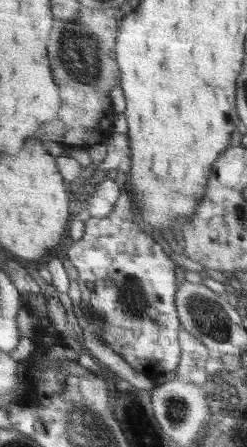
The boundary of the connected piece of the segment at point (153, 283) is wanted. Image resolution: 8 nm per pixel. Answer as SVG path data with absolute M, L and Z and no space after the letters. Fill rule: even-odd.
M121 198L117 205L118 208L116 208L116 211L112 211L106 217L91 217L85 221L85 228L83 229L84 234L82 235L82 238L77 240L77 242L74 241L70 249L68 249L67 257L77 269L79 277L76 281L78 282L78 286L80 286L81 301L83 301L83 305L85 305L85 307L89 307L89 313L101 313L101 317L104 317L101 319L101 324L99 325L99 328L104 333L101 335L101 337L103 337L102 342L110 349L113 349L114 353L122 356L123 360L126 361L130 367L133 367L138 373L142 373L147 379L155 381L161 379L161 376L168 373L168 371L176 370L179 366L179 359L181 356L181 347L178 339L178 332L180 331L181 323L175 308L175 295L179 285L179 282L176 280L176 273L174 272L177 264L174 264L172 259L164 253L162 246L154 241L154 238L152 238L146 229L143 230L138 226L138 224L125 217L125 214L123 213L124 211L128 211L128 202L124 202L124 199ZM107 279L112 281L110 285L104 285ZM87 282L94 283L94 290L87 288Z

